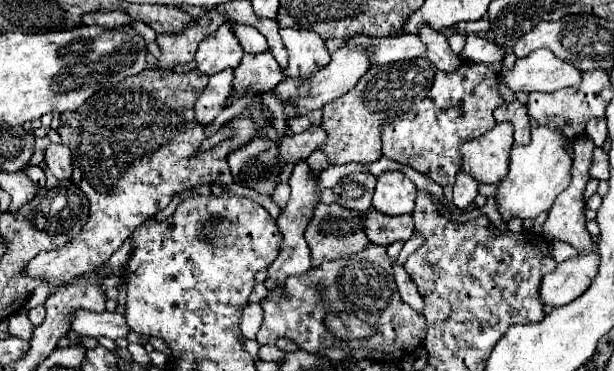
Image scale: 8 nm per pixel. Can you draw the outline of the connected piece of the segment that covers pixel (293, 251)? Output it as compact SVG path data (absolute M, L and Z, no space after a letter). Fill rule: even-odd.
M305 160L297 162L291 178L289 178L289 186L291 186L291 198L287 202L287 206L281 210L281 216L277 218L277 226L283 234L283 244L281 244L281 254L277 256L277 260L267 268L269 276L265 280L265 286L271 290L277 282L283 282L287 276L295 276L295 274L303 274L311 268L311 252L309 252L309 244L303 238L303 232L309 224L309 220L313 218L315 212L315 204L321 202L321 190L319 190L319 176L311 172L309 164Z

